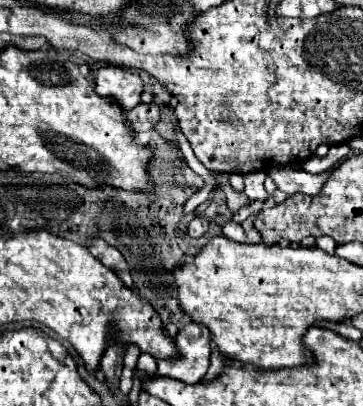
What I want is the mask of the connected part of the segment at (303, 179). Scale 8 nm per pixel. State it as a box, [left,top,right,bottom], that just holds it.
[266,165,326,195]

